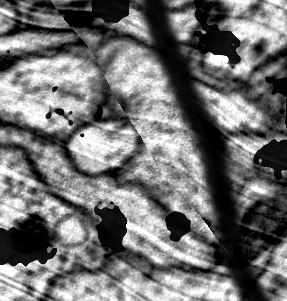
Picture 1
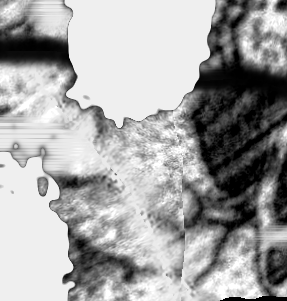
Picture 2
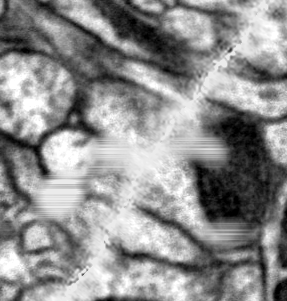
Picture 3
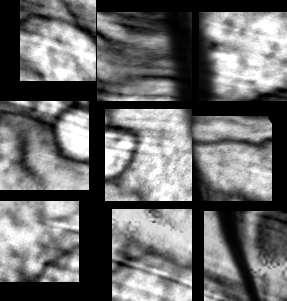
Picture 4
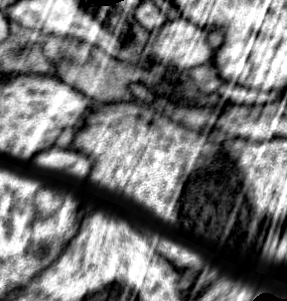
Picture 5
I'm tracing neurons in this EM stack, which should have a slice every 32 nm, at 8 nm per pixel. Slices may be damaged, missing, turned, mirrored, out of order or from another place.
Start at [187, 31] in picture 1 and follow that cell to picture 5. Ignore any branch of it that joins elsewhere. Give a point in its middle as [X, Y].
[178, 43]

